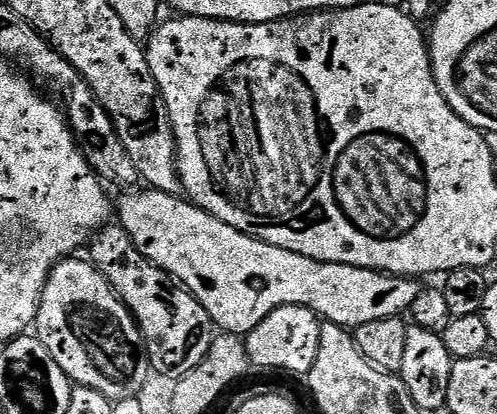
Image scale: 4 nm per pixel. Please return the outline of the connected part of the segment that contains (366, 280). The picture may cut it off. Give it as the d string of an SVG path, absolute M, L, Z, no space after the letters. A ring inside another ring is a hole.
M141 188L136 192L126 193L124 196L126 198L123 199L121 203L119 201L116 203L115 214L119 219L119 224L131 236L135 248L139 248L139 252L143 252L143 256L147 256L147 260L154 262L158 268L167 271L168 274L177 279L181 285L187 287L187 289L197 297L199 304L203 304L203 308L207 308L207 312L211 316L214 327L220 328L226 334L247 336L256 328L256 326L263 324L263 320L267 320L267 316L271 316L271 312L275 312L284 306L306 306L308 310L314 310L314 312L324 319L324 321L334 322L335 324L339 324L346 328L356 328L363 324L371 324L375 320L396 318L404 315L406 312L412 311L417 298L423 293L423 286L420 286L422 283L415 278L401 278L398 274L385 274L381 270L364 270L358 266L348 266L347 264L320 262L314 258L299 256L290 250L275 248L263 240L252 238L243 232L239 232L235 228L231 228L231 224L223 224L223 220L211 216L205 210L201 210L198 206L194 206L192 202L186 200L184 197L175 194L164 194L163 192L159 192L152 188Z

